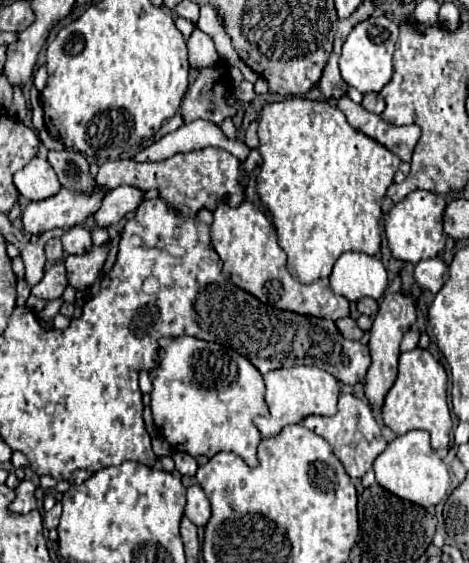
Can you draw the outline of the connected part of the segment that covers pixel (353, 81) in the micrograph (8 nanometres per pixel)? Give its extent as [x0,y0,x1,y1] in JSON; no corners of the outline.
[339,16,399,94]

